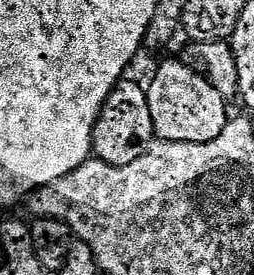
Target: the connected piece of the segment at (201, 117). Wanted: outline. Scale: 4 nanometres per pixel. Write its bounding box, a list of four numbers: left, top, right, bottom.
[146,61,228,143]

